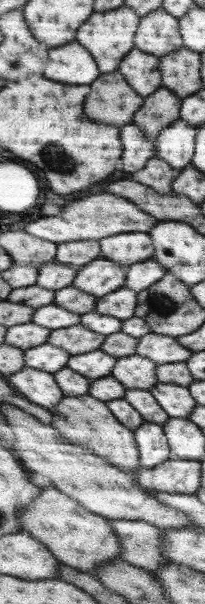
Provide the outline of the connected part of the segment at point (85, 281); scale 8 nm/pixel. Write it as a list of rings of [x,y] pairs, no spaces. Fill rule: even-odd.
[[[92,260],[76,274],[76,288],[94,296],[110,294],[125,286],[126,268],[110,260]]]

